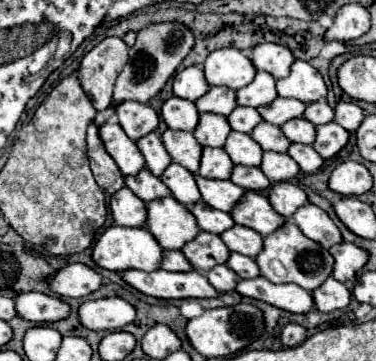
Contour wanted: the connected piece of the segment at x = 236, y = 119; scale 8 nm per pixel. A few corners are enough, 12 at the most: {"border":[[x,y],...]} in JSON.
{"border":[[235,107],[227,121],[233,131],[251,133],[261,115],[253,107]]}

